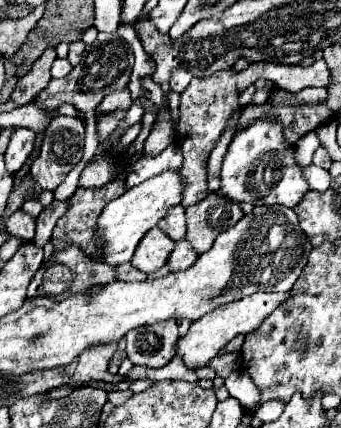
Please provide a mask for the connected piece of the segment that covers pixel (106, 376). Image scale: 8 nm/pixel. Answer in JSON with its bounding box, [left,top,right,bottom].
[69,341,143,385]

